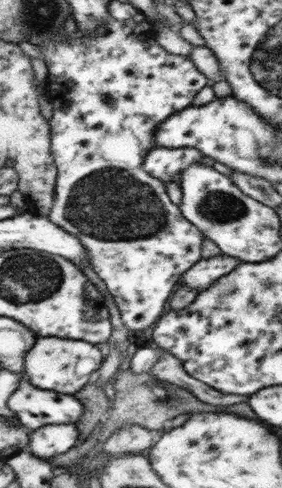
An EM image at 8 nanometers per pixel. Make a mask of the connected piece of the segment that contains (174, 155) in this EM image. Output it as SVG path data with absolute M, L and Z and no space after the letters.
M153 147L145 157L144 169L164 182L171 202L179 207L182 201L180 172L205 160L204 154L194 148Z

